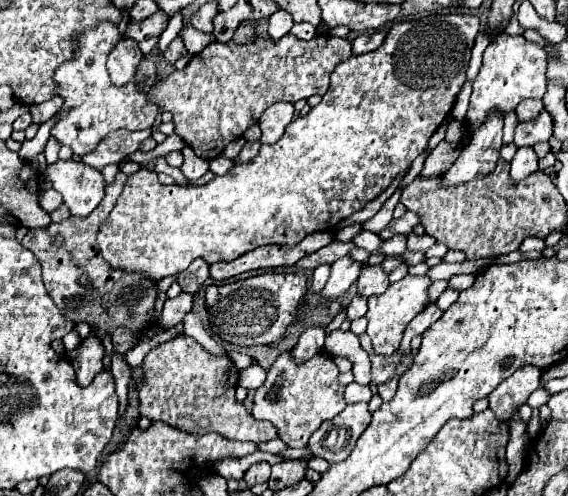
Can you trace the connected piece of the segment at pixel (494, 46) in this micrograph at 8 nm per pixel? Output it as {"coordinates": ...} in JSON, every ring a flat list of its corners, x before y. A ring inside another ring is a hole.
{"coordinates":[[500,33,494,37,494,41,484,51,484,63,480,67,478,77,472,83,472,95,470,95,470,107,466,113,466,127,472,133,472,129,480,129,484,125,484,117,488,113,510,113,516,109,516,105,524,99,542,99,546,89,546,51,538,47,536,43,524,39,522,35,508,35]]}

